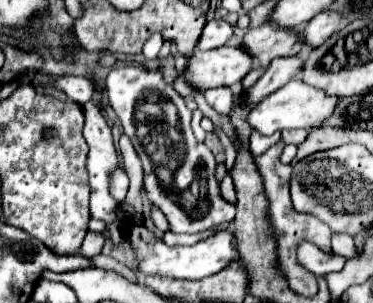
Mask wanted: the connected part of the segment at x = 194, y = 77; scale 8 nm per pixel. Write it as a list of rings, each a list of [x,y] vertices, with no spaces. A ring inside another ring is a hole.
[[[225,44],[221,48],[201,52],[189,58],[183,76],[197,90],[207,90],[215,86],[239,86],[243,76],[257,64],[255,56],[251,56],[241,44]]]

